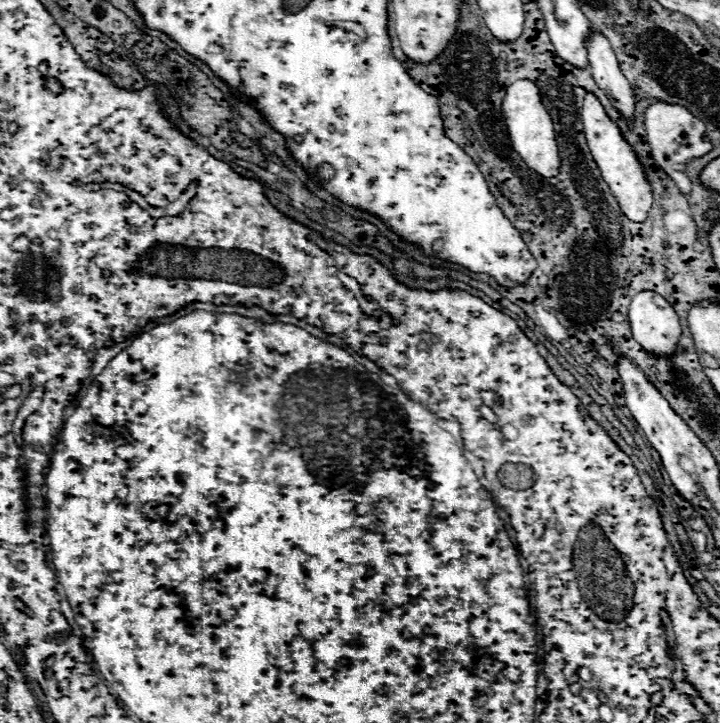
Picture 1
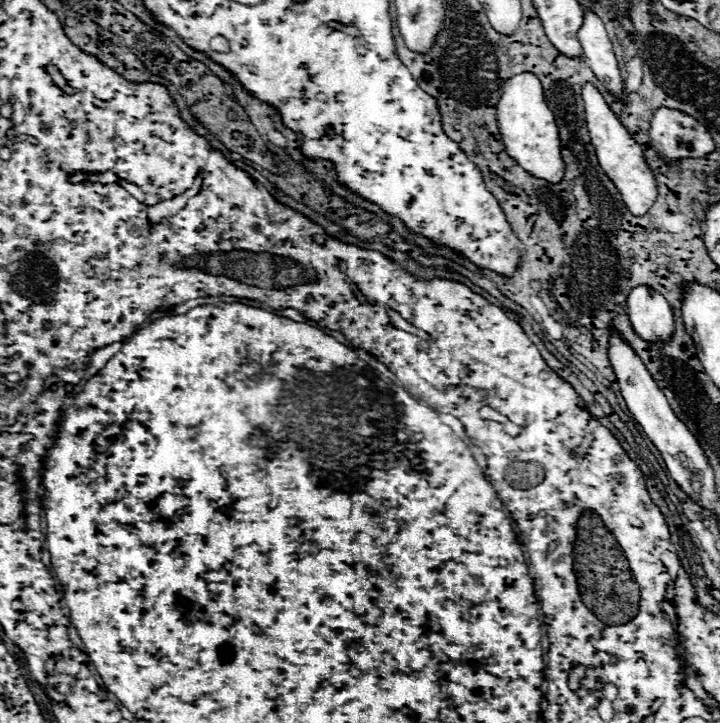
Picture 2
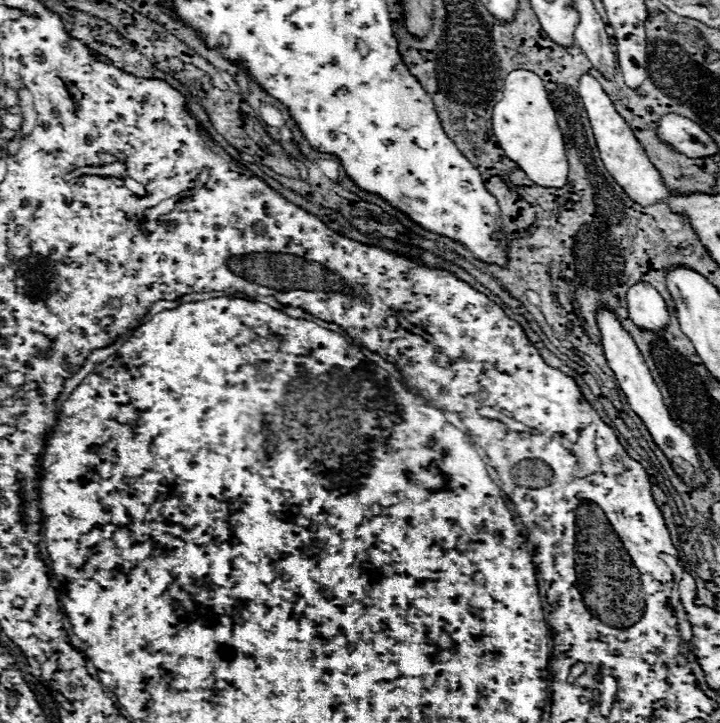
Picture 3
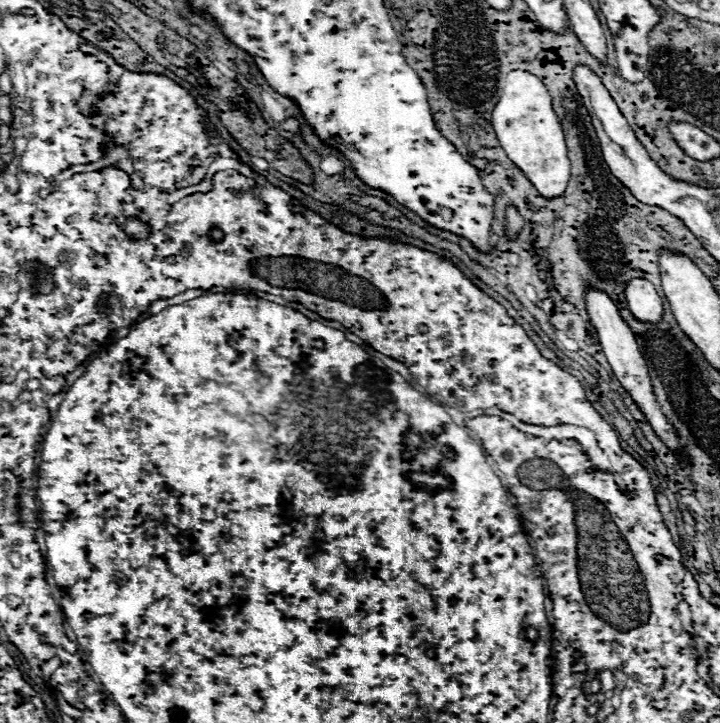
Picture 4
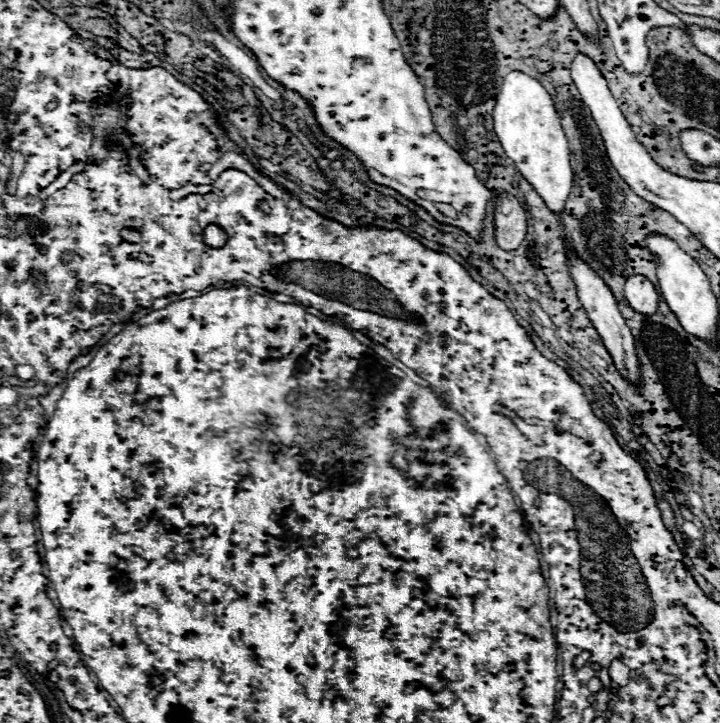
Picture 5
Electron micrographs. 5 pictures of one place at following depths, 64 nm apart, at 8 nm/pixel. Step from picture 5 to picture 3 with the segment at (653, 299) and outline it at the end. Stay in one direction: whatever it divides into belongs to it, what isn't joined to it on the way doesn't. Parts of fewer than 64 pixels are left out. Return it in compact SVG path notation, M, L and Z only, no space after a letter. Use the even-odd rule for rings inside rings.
M646 282L634 284L628 294L628 314L638 328L646 328L650 332L660 332L662 328L668 326L670 314L664 298Z

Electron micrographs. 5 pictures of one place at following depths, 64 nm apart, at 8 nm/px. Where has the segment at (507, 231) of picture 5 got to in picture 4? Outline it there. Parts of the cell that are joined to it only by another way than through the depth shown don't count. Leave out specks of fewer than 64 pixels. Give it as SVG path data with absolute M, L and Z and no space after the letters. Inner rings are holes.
M508 208L508 232L510 232L510 236L514 238L520 228L522 228L522 218L518 216L516 208Z

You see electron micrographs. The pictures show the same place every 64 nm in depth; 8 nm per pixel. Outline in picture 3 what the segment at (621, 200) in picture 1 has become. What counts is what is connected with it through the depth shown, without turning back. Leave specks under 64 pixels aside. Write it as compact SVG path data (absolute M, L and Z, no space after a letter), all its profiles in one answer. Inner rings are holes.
M588 74L582 76L580 78L580 86L578 86L578 94L580 94L582 102L584 102L586 112L588 112L588 120L590 120L594 138L596 138L596 146L600 150L600 158L602 158L606 170L610 172L610 176L614 176L614 180L618 180L618 184L622 186L626 196L630 196L630 200L634 200L640 206L650 206L650 204L656 204L658 200L668 198L668 192L666 192L666 188L662 184L662 178L660 178L658 170L648 160L644 148L634 138L630 126L616 112L612 100L602 90L598 80L594 80Z

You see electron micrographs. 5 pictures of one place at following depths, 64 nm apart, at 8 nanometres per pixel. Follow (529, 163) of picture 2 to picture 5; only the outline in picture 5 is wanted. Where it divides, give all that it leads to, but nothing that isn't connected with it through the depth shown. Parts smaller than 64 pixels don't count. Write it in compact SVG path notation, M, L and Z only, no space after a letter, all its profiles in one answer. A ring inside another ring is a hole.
M514 70L506 74L502 90L496 98L492 120L494 132L506 156L512 158L520 174L534 186L546 206L554 212L560 212L572 186L572 168L568 160L570 150L560 124L560 116L546 88L524 72Z

